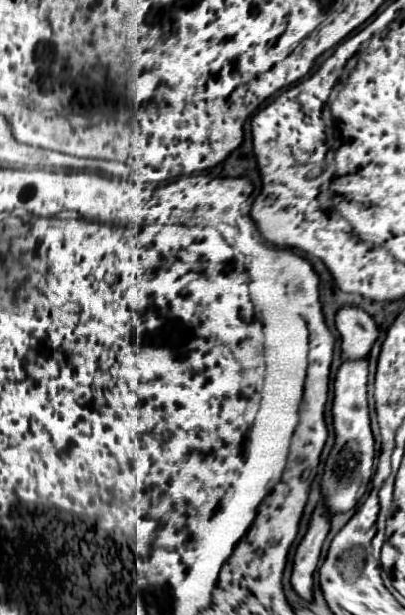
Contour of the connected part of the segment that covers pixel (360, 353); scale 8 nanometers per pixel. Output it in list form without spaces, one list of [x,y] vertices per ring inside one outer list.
[[[341,307],[335,325],[341,335],[341,361],[365,359],[379,335],[373,317],[357,307]]]

